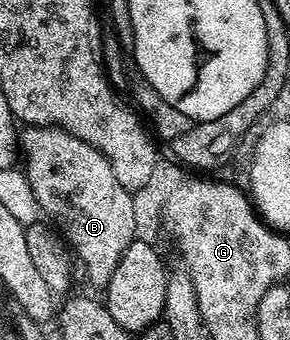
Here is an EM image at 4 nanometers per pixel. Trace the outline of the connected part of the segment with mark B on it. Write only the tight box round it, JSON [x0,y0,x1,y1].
[17,126,136,289]

